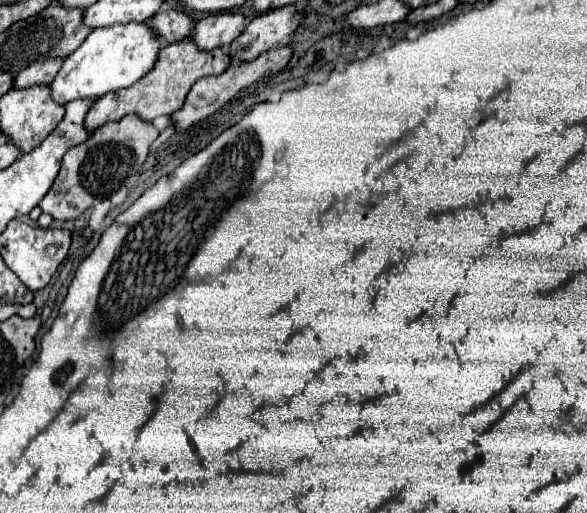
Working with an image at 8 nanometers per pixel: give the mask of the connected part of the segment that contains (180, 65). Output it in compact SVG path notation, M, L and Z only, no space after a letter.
M182 40L168 44L160 50L160 58L154 66L154 72L146 74L142 80L132 84L130 88L122 88L118 92L110 92L96 100L96 104L90 108L86 116L86 128L96 130L104 126L106 122L114 122L124 118L126 114L138 114L142 120L154 120L162 114L174 114L178 108L182 108L186 94L194 86L194 82L202 76L218 76L230 66L230 54L224 48L214 48L210 52L200 52L194 48L192 40Z

